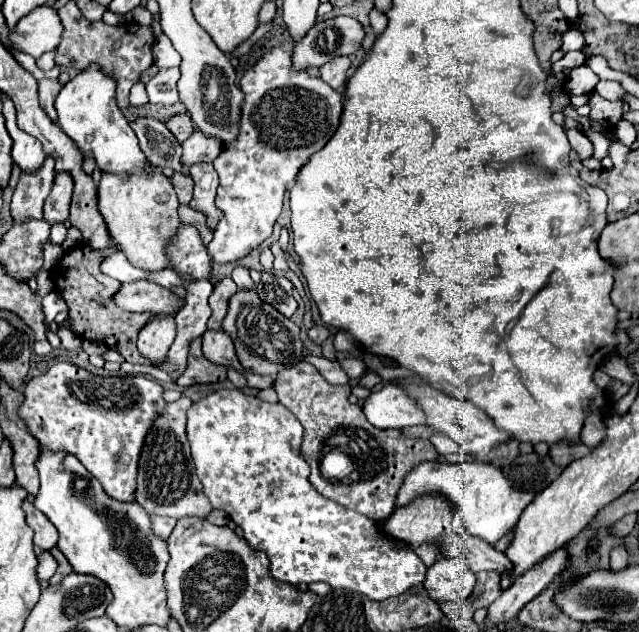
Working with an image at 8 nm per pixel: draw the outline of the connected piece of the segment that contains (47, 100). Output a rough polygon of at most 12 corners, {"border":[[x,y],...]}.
{"border":[[42,78],[40,104],[56,122],[54,100],[62,84],[58,78]]}

